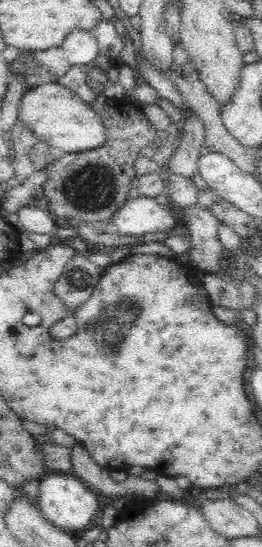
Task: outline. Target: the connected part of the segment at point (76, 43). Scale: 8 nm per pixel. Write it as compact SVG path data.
M74 29L62 42L60 47L72 65L87 65L98 56L97 41L88 30Z

